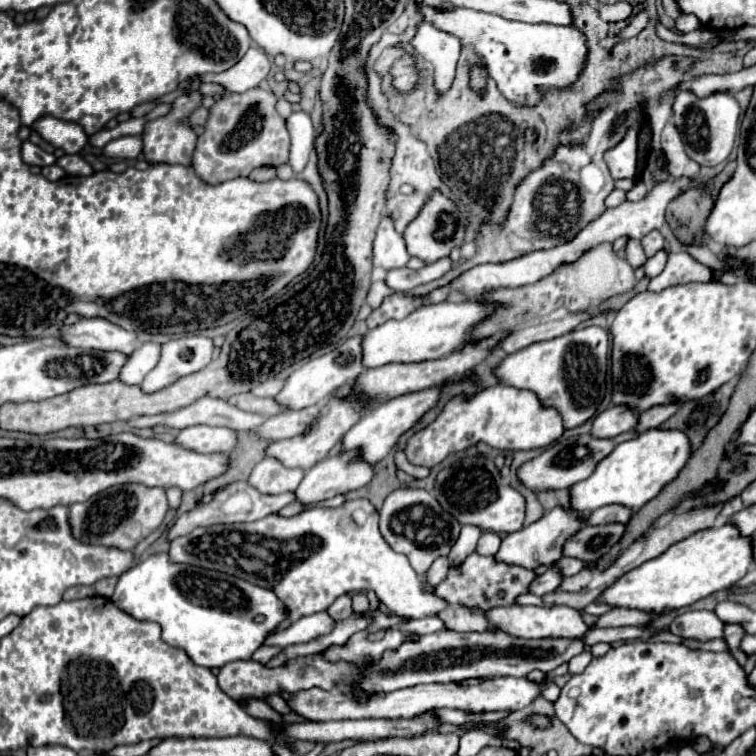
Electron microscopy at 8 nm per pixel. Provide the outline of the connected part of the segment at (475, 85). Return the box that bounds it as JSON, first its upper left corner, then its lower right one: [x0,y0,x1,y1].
[468,64,488,94]

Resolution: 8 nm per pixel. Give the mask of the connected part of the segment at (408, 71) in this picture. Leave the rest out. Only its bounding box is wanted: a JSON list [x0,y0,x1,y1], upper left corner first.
[390,54,418,96]

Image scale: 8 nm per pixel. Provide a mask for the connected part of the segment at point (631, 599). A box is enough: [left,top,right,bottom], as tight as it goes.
[596,524,752,616]

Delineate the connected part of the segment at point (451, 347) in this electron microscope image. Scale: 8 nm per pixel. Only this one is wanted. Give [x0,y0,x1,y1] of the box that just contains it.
[362,300,494,368]

